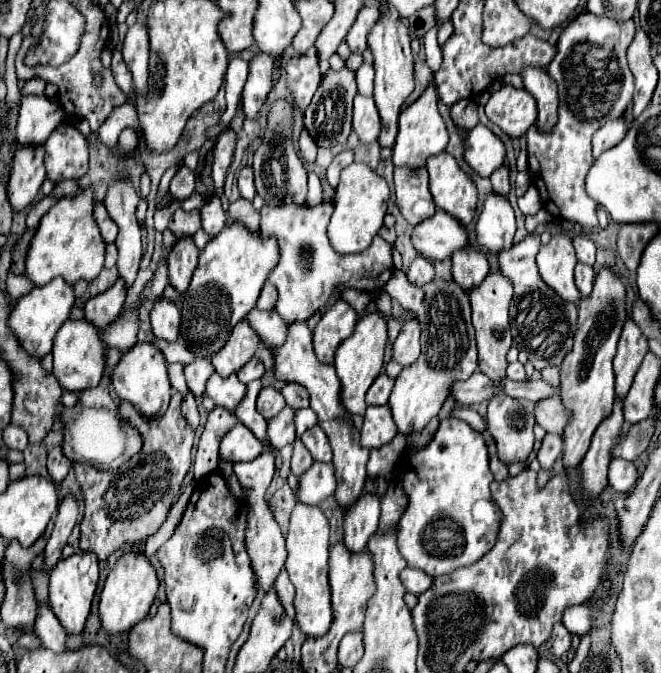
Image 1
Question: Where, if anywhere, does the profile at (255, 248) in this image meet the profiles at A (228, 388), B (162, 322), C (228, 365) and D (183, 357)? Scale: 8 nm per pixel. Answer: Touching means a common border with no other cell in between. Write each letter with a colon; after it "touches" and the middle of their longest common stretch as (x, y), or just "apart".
A: apart
B: touches (180, 320)
C: touches (227, 338)
D: touches (188, 347)

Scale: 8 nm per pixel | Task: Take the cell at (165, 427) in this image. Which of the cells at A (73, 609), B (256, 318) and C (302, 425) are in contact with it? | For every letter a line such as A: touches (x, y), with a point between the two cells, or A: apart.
A: touches (90, 551)
B: apart
C: apart

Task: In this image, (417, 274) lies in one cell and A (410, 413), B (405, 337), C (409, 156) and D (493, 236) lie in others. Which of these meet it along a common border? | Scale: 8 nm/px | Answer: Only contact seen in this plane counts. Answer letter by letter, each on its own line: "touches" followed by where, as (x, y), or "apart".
A: touches (416, 285)
B: apart
C: apart
D: apart

